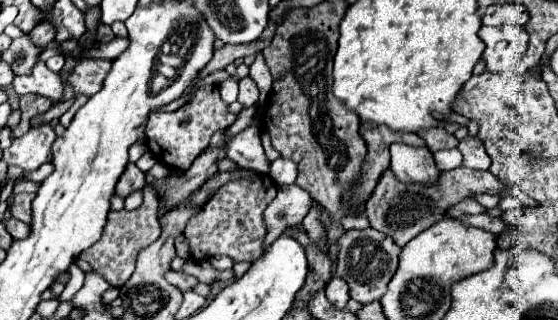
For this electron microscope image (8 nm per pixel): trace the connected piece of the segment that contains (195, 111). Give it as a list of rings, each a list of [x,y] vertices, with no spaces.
[[[203,86],[195,92],[193,100],[175,112],[155,112],[147,122],[147,146],[157,160],[169,168],[187,171],[193,160],[209,146],[211,136],[217,130],[225,130],[235,122],[235,114],[227,110],[227,104],[219,96],[217,86]]]

